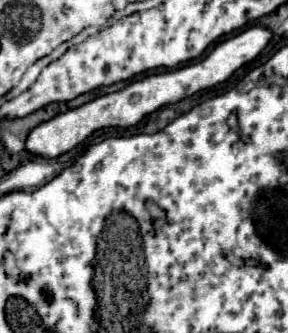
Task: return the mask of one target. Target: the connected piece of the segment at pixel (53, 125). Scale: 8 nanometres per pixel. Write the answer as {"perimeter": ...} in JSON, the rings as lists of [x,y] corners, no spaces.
{"perimeter":[[[250,26],[238,34],[234,34],[228,40],[222,40],[220,44],[216,44],[216,48],[202,60],[176,68],[174,72],[162,72],[162,74],[152,74],[146,76],[142,80],[134,80],[130,82],[126,88],[112,92],[112,94],[104,94],[98,96],[96,100],[78,106],[74,110],[62,112],[42,124],[38,124],[26,138],[26,150],[44,158],[58,158],[60,154],[72,150],[74,146],[78,146],[80,142],[84,142],[94,130],[100,128],[108,128],[108,126],[120,126],[120,128],[128,128],[138,124],[146,114],[158,110],[160,106],[166,104],[174,104],[182,98],[188,98],[200,90],[212,88],[224,80],[228,80],[232,76],[232,72],[236,72],[242,64],[254,60],[270,42],[272,32],[266,26]]]}

